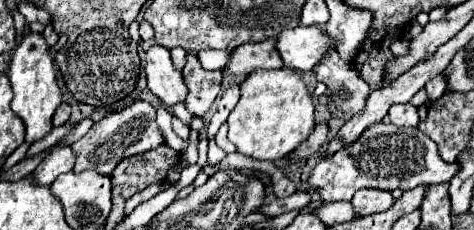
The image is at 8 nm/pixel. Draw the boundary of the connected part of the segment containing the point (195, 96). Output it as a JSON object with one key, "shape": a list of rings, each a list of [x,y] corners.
{"shape":[[[187,53],[187,65],[183,67],[183,79],[189,87],[189,95],[185,101],[185,107],[189,113],[203,117],[211,103],[215,101],[219,89],[221,89],[221,71],[205,71],[199,63],[197,53]]]}

